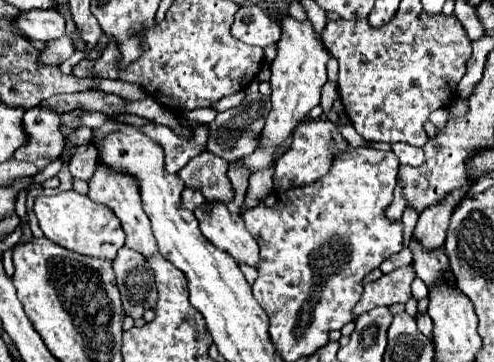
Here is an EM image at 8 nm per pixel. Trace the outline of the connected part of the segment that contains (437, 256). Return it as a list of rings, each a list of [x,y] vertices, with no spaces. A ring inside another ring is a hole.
[[[410,239],[410,251],[414,253],[414,267],[416,267],[416,275],[428,285],[432,287],[436,281],[444,279],[448,275],[448,259],[442,247],[434,249],[434,251],[422,251],[422,245],[418,243],[418,239]]]

